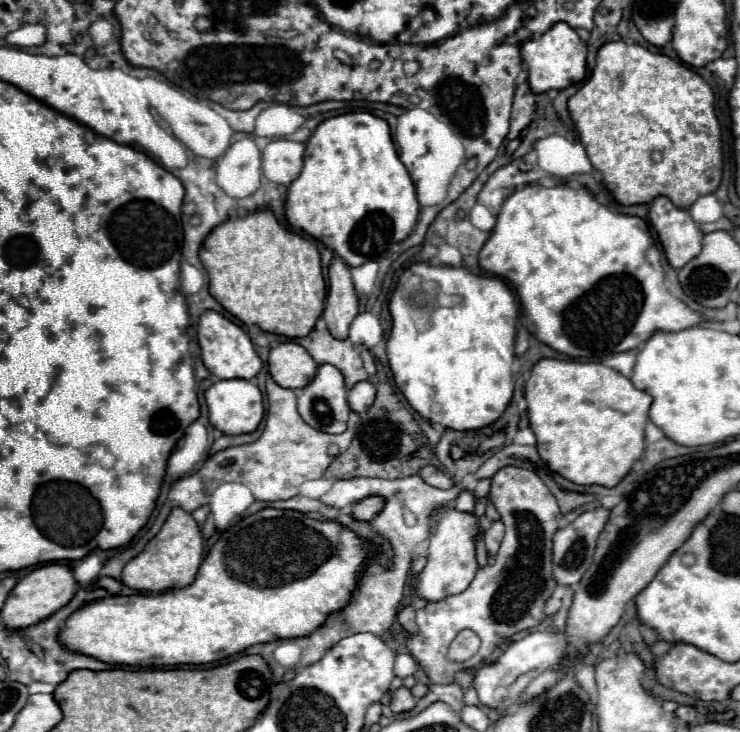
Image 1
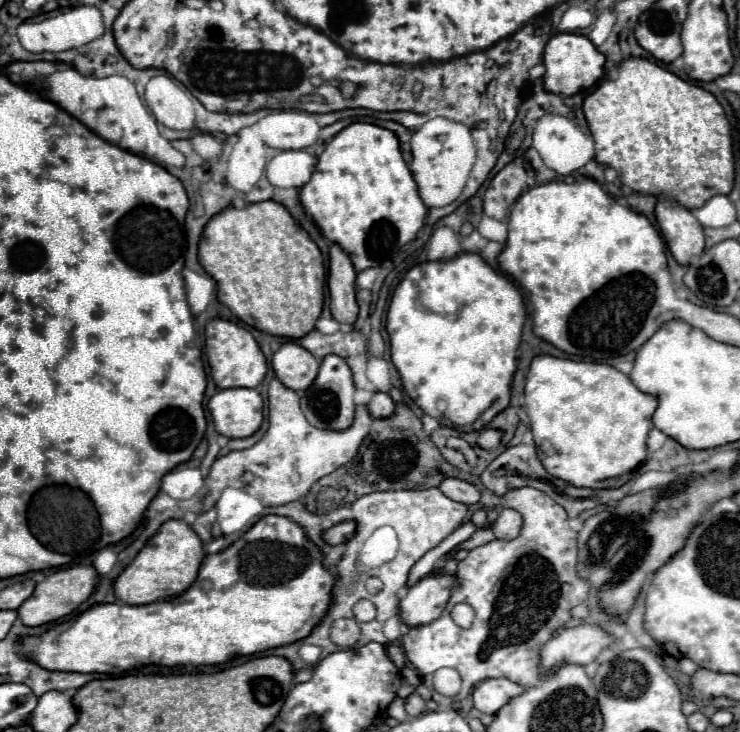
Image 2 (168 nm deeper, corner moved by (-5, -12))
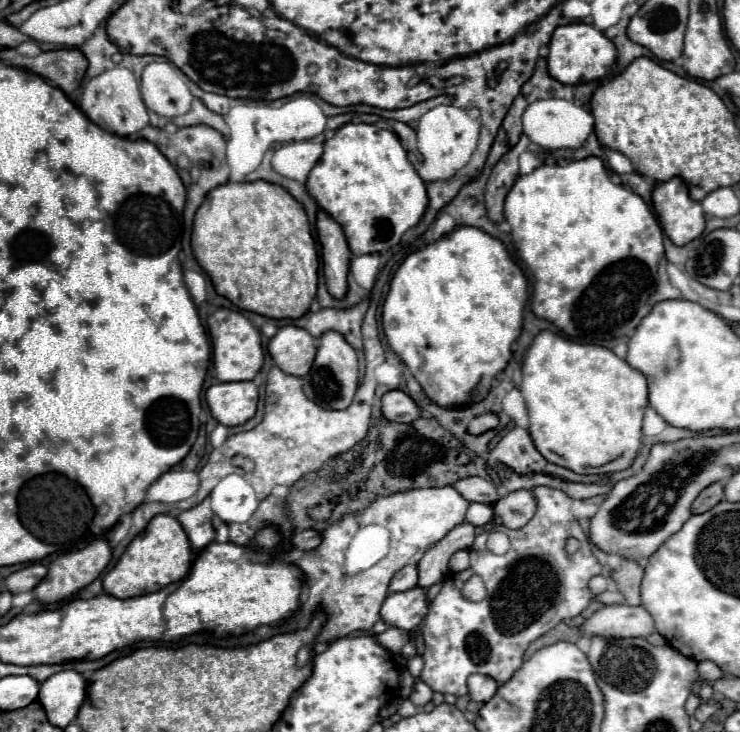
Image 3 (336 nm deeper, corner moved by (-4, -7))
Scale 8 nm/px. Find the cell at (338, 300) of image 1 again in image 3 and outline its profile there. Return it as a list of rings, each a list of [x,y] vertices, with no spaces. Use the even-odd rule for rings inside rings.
[[[323,211],[317,215],[317,235],[323,249],[323,275],[327,281],[327,291],[335,299],[347,295],[347,275],[351,251],[341,227]]]

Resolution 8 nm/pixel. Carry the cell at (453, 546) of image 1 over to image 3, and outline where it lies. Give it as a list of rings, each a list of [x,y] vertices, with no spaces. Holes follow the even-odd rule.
[[[413,587],[409,591],[391,593],[381,607],[381,619],[399,629],[413,631],[421,625],[427,611],[429,611],[427,589]]]

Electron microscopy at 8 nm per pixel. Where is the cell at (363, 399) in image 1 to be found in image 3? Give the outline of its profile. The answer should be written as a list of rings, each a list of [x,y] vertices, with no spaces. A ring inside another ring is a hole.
[[[395,389],[395,391],[387,391],[381,397],[381,413],[389,421],[411,423],[419,417],[419,407],[407,393]]]

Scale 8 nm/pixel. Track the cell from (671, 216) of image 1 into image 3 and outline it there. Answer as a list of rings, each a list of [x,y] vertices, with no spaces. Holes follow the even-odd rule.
[[[679,177],[653,189],[653,209],[665,235],[679,247],[697,239],[705,229],[701,203],[689,199],[689,187]]]

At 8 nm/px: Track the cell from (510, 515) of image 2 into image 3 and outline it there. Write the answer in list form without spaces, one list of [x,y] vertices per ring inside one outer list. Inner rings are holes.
[[[513,491],[493,505],[495,515],[509,529],[523,527],[535,515],[535,499],[531,491]]]

